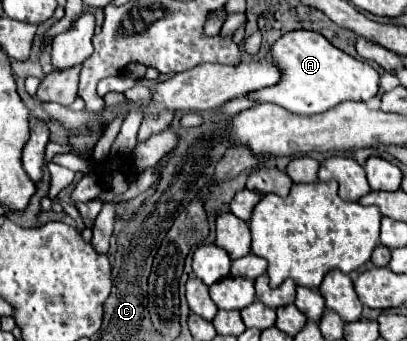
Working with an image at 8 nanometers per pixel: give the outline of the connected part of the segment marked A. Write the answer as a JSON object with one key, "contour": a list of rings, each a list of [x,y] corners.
{"contour":[[[315,31],[285,33],[273,45],[271,59],[283,71],[281,81],[275,87],[249,93],[247,97],[257,99],[257,101],[277,103],[299,115],[323,113],[343,101],[369,101],[379,91],[379,73],[371,63],[349,57],[347,53],[333,47],[323,35]]]}

